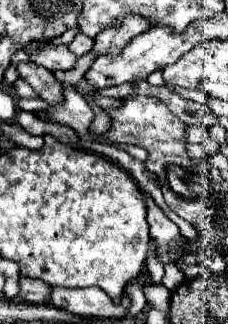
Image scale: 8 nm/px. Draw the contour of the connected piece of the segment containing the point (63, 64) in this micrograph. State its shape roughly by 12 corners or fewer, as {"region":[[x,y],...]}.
{"region":[[48,45],[30,53],[46,69],[72,69],[78,57],[68,45]]}

